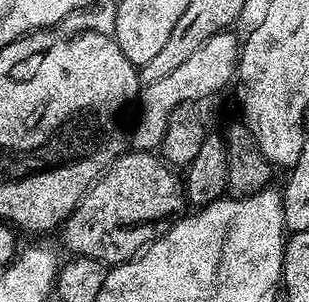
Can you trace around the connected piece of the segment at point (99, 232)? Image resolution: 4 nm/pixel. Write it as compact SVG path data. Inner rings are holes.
M125 152L96 179L94 185L85 192L84 199L62 224L64 246L72 256L93 258L105 264L126 262L163 236L185 210L186 199L181 175L163 157L152 152Z

